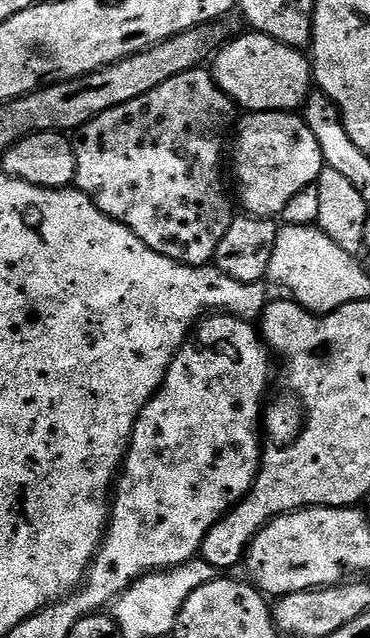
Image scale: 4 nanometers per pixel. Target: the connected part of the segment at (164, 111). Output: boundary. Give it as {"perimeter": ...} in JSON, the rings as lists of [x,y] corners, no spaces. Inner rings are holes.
{"perimeter":[[[200,68],[189,72],[181,72],[177,76],[165,80],[165,84],[161,84],[161,88],[153,88],[153,92],[145,92],[145,96],[137,96],[137,100],[129,100],[129,104],[109,108],[105,112],[101,112],[101,116],[97,116],[91,122],[86,122],[82,126],[77,134],[79,139],[75,138],[73,142],[76,158],[74,185],[82,194],[88,194],[91,197],[91,203],[102,214],[109,216],[114,222],[121,223],[125,228],[129,228],[129,232],[136,234],[155,254],[165,256],[174,262],[181,262],[184,266],[206,266],[214,259],[217,244],[221,244],[225,232],[229,232],[229,224],[233,217],[231,202],[227,199],[226,192],[223,191],[222,162],[223,141],[227,138],[227,129],[230,128],[231,130],[233,123],[236,121],[237,115],[235,116],[235,113],[237,113],[235,103],[216,84],[215,75],[210,69]]]}

